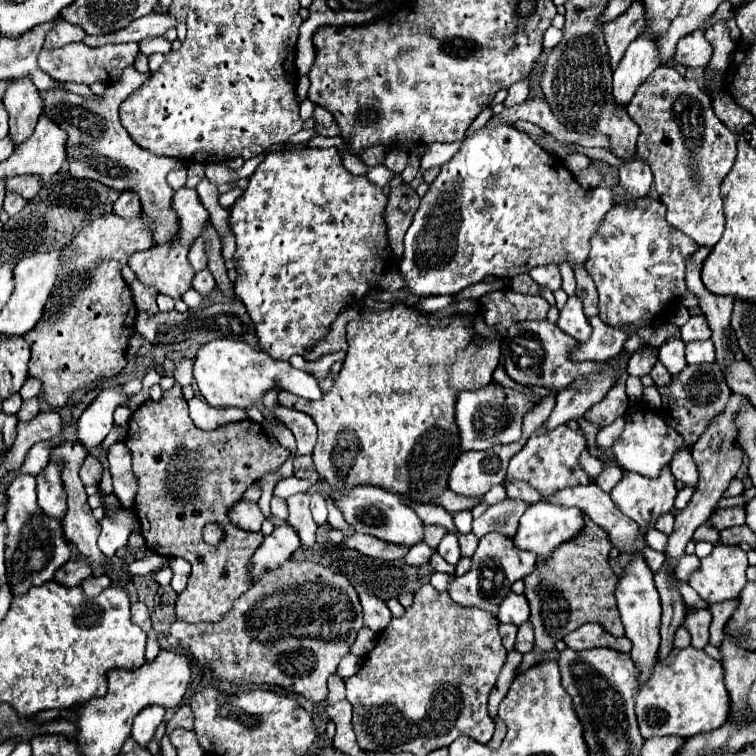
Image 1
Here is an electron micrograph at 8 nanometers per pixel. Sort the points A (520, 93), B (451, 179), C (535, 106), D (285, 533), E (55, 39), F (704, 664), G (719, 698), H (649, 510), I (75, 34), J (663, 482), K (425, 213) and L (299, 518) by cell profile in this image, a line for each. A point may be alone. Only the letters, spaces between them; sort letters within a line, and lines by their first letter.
A
B K
C
D
E I
F G
H J
L

